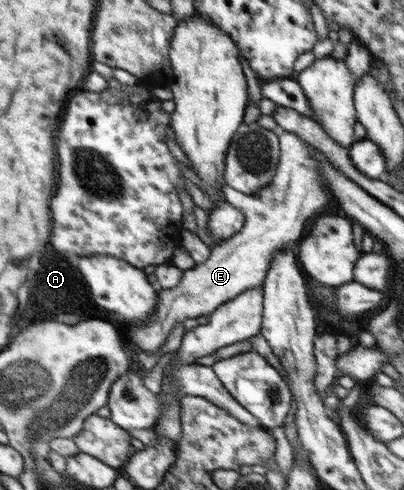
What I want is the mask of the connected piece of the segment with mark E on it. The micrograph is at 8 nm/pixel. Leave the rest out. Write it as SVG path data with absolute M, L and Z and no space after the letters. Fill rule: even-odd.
M288 131L279 136L279 142L280 162L270 186L263 187L258 194L244 194L231 186L223 190L227 203L244 212L243 227L224 242L214 244L210 256L202 264L183 271L180 282L174 288L159 290L159 302L152 319L142 324L131 324L130 335L126 335L126 339L137 357L156 352L176 322L208 317L214 309L240 293L263 287L274 253L299 242L306 230L306 222L326 210L331 196L324 185L324 173L320 171L318 161L308 153L308 143L296 133ZM273 189L284 192L283 203L275 200Z

